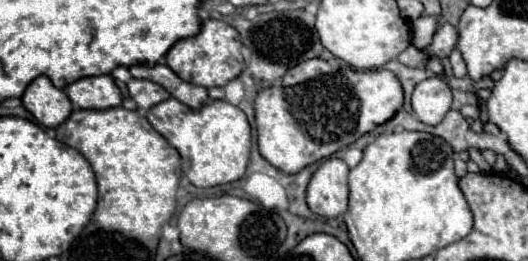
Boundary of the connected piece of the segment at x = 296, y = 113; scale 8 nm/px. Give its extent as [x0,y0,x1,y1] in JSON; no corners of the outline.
[255,58,401,174]

